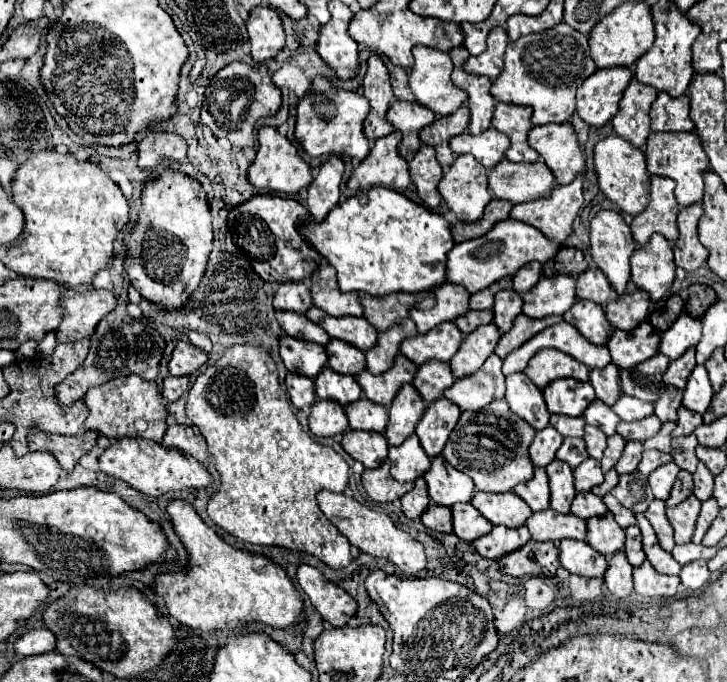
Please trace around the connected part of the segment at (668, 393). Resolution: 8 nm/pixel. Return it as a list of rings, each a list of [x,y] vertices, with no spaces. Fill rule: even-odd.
[[[666,387],[664,395],[654,403],[654,415],[660,421],[676,421],[678,407],[682,403],[682,391],[676,387]]]

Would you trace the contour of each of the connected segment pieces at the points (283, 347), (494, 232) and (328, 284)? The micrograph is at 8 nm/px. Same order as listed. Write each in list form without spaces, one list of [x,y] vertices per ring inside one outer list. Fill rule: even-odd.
[[[288,335],[280,337],[280,357],[290,373],[306,375],[310,379],[326,365],[326,351],[322,345]]]
[[[504,219],[502,223],[496,223],[486,235],[456,243],[456,247],[452,247],[452,251],[446,255],[446,281],[458,283],[466,287],[470,293],[476,293],[502,277],[512,277],[530,261],[546,263],[550,257],[554,257],[558,249],[558,243],[552,243],[532,225],[514,219]]]
[[[322,263],[314,275],[310,277],[312,285],[312,301],[316,307],[324,309],[328,315],[334,317],[344,317],[344,315],[354,315],[360,317],[362,315],[362,305],[360,305],[360,297],[358,293],[342,293],[338,289],[336,283],[336,271],[332,265]]]

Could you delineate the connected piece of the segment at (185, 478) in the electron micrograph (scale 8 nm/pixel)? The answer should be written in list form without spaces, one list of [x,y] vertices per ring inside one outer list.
[[[118,439],[112,443],[100,457],[100,471],[128,483],[148,497],[162,497],[170,491],[208,489],[214,483],[212,475],[192,455],[178,449],[166,449],[160,443],[150,443],[146,439]]]

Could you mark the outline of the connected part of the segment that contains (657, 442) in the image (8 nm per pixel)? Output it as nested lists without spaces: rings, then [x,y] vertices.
[[[662,423],[662,429],[652,439],[646,439],[642,443],[644,449],[658,449],[658,451],[670,453],[670,433],[674,427],[676,427],[676,423]]]

